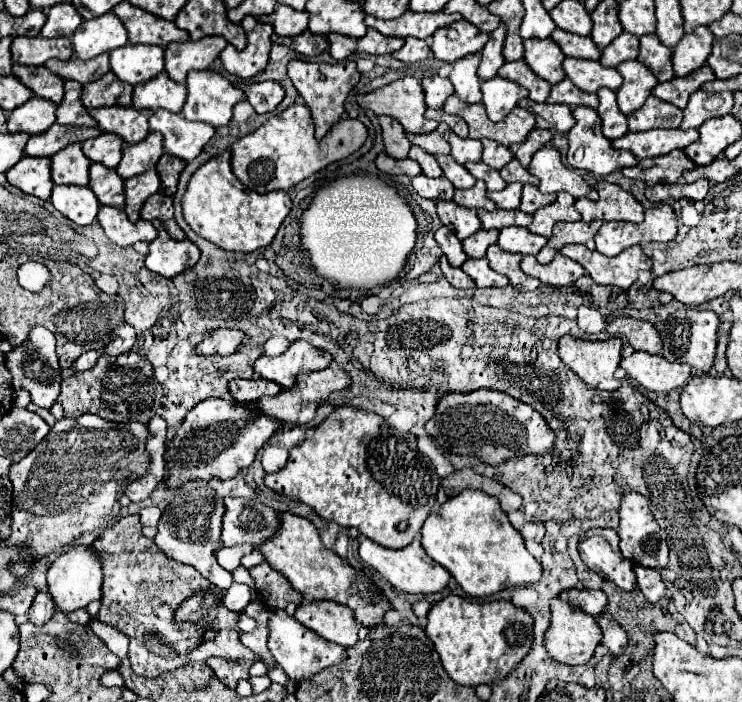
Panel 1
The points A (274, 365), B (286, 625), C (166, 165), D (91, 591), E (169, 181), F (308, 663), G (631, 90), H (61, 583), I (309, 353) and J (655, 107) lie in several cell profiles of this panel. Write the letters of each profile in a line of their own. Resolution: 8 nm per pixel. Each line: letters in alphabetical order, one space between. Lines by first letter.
A I
B F
C E
D H
G
J

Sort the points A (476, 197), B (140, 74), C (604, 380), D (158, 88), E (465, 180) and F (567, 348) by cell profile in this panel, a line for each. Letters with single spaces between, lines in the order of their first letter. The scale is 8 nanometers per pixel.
A
B
C F
D
E

